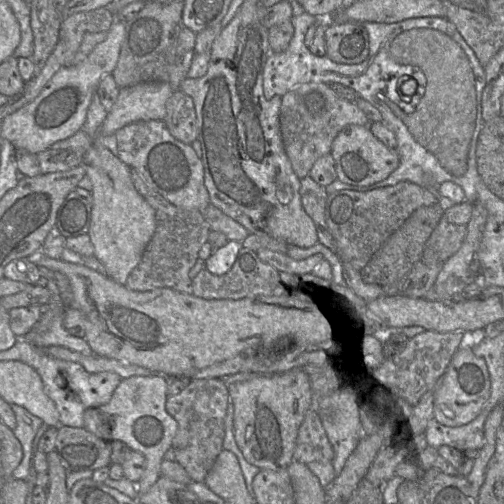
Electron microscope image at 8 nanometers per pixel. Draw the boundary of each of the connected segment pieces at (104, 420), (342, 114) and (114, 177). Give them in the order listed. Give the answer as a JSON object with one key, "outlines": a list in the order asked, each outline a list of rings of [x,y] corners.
{"outlines":[[[[163,375],[131,376],[122,379],[108,403],[88,408],[84,413],[84,428],[105,441],[121,441],[146,459],[145,472],[135,483],[138,495],[146,493],[161,476],[164,454],[172,447],[177,434],[177,422],[166,411],[168,377]]],[[[312,82],[301,84],[282,96],[280,109],[280,131],[285,151],[296,175],[303,179],[310,176],[315,162],[321,157],[330,154],[336,136],[348,125],[368,126],[370,121],[366,114],[352,101],[336,95],[329,84]]],[[[91,146],[83,156],[81,166],[92,183],[93,203],[88,231],[94,256],[101,262],[106,275],[124,285],[138,265],[156,228],[155,211],[135,189],[132,169],[106,148]]]]}

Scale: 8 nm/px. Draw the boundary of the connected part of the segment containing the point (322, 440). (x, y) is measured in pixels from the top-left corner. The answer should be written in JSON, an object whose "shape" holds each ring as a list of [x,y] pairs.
{"shape":[[[316,409],[304,417],[296,438],[293,460],[303,464],[313,461],[331,461],[334,457],[332,445]]]}

